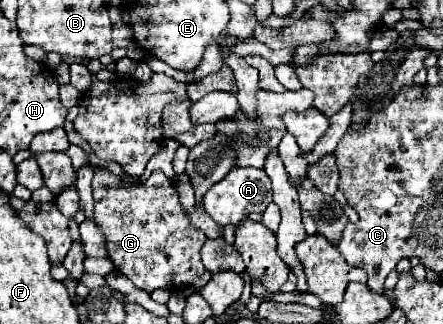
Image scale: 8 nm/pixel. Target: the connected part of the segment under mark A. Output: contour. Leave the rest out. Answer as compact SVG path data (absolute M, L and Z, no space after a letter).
M233 166L229 170L229 174L217 182L213 188L207 190L205 198L203 198L203 206L205 212L219 222L221 226L225 224L239 224L243 218L247 218L251 212L263 212L267 208L267 204L271 202L271 194L269 194L269 176L265 174L265 170L261 168L239 168Z

